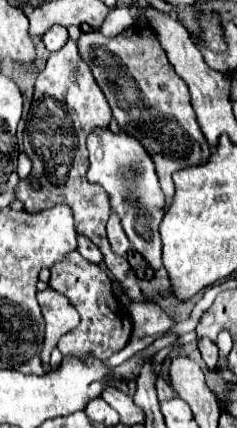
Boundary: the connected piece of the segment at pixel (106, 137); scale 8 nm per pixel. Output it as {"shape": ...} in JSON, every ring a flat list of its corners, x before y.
{"shape":[[109,129,93,131,87,139,89,149,89,171,87,181,101,185,111,199,111,209,121,217,121,225,133,245,145,261,159,269,161,263,161,237,159,237,159,223,165,211,165,195,159,187,159,179,155,173,155,165,149,159,147,151,141,147,137,139,121,131,115,135]]}

